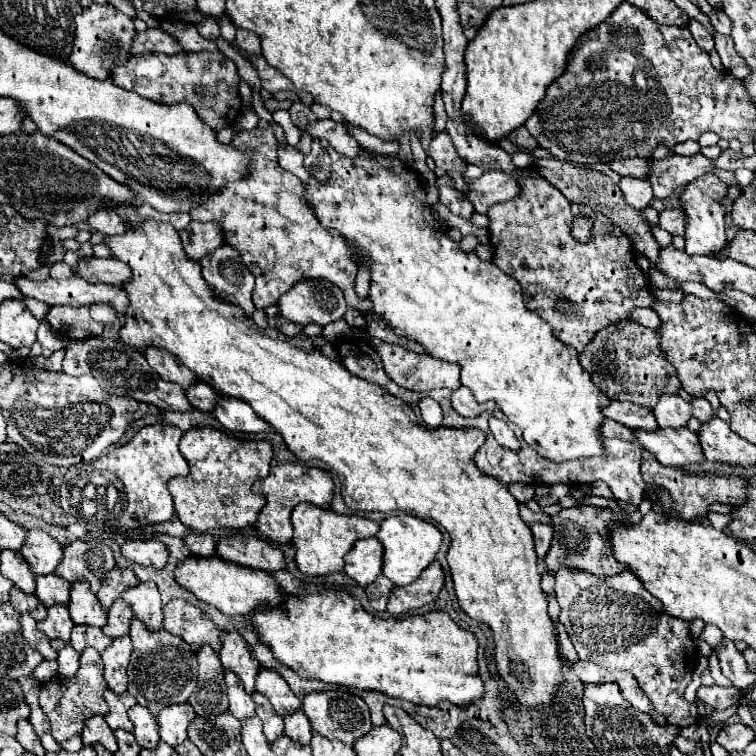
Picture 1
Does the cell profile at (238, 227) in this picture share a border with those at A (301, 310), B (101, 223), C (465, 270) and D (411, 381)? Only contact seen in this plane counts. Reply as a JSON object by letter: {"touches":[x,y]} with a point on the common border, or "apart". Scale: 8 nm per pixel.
{"A":{"touches":[318,277]},"B":"apart","C":{"touches":[328,227]},"D":{"touches":[398,344]}}

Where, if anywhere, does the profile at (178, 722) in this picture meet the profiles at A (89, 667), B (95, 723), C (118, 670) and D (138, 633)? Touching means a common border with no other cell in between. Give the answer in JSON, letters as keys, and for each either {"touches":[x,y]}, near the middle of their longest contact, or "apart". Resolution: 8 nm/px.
{"A":"apart","B":"apart","C":"apart","D":{"touches":[171,705]}}

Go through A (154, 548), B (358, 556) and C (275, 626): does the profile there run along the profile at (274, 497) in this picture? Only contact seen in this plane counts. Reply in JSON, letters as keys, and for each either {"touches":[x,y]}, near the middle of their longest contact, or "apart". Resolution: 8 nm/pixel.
{"A":"apart","B":"apart","C":"apart"}

